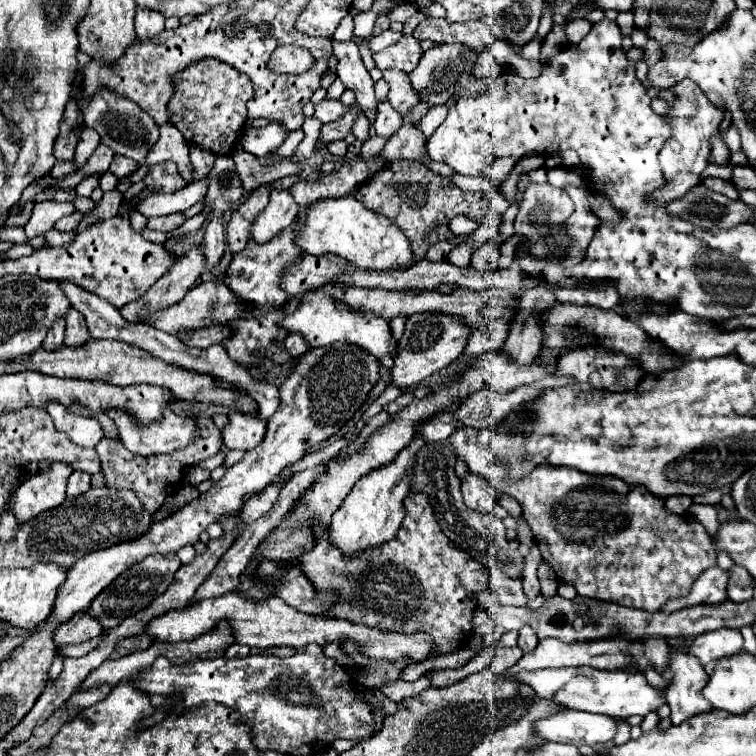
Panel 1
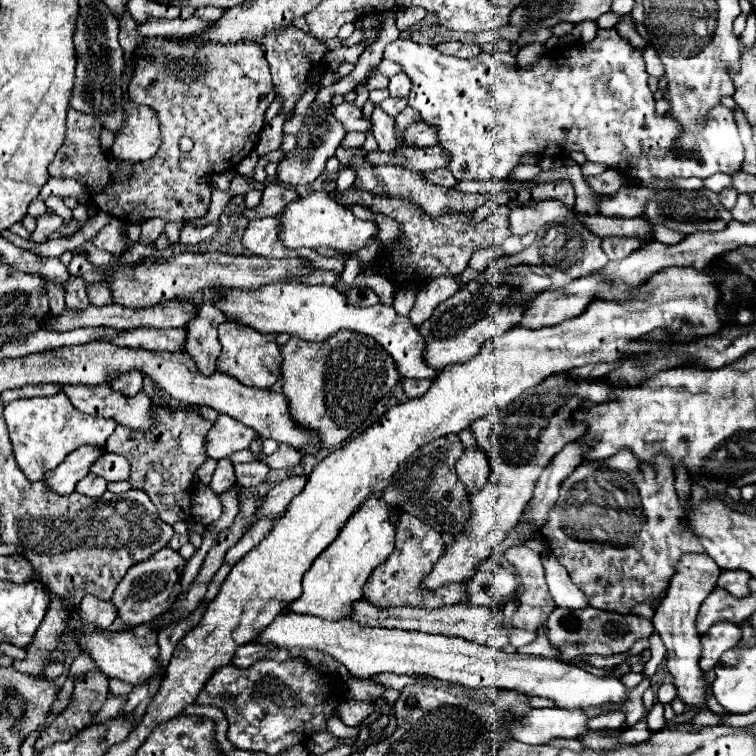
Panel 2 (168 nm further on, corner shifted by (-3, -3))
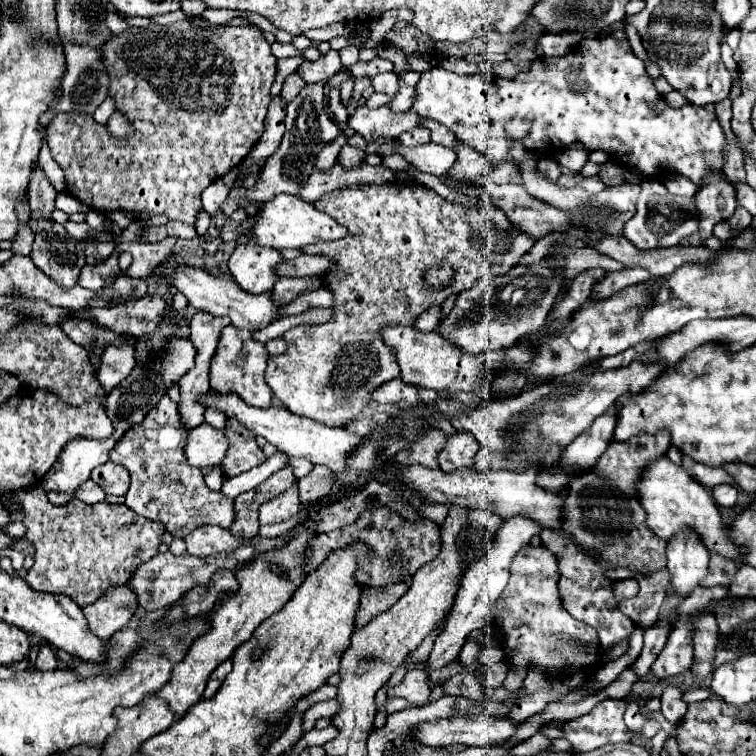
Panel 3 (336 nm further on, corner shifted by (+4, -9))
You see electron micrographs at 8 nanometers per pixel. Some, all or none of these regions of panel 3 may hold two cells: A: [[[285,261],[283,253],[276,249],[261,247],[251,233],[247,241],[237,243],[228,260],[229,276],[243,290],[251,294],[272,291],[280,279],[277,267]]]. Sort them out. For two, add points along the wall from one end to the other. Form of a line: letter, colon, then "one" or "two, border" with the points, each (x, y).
A: one

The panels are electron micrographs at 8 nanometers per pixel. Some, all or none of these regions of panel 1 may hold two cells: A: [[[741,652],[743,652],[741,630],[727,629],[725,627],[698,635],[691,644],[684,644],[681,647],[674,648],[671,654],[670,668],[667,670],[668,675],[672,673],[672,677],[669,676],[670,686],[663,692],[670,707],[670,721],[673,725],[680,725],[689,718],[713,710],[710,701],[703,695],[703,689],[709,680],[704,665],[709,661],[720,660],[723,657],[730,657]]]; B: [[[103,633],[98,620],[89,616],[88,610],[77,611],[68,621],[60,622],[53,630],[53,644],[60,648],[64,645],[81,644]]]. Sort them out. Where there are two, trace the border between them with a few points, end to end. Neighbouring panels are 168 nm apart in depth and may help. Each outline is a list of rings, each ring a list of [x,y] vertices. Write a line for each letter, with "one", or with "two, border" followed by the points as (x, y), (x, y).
A: two, border (688, 645), (688, 652), (703, 666)
B: one

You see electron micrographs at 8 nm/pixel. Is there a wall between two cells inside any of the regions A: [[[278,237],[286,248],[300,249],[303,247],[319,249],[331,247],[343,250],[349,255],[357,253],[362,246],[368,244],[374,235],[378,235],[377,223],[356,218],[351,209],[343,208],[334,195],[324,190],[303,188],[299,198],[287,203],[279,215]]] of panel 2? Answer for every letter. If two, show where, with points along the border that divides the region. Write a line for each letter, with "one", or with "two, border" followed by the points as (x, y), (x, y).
A: one

